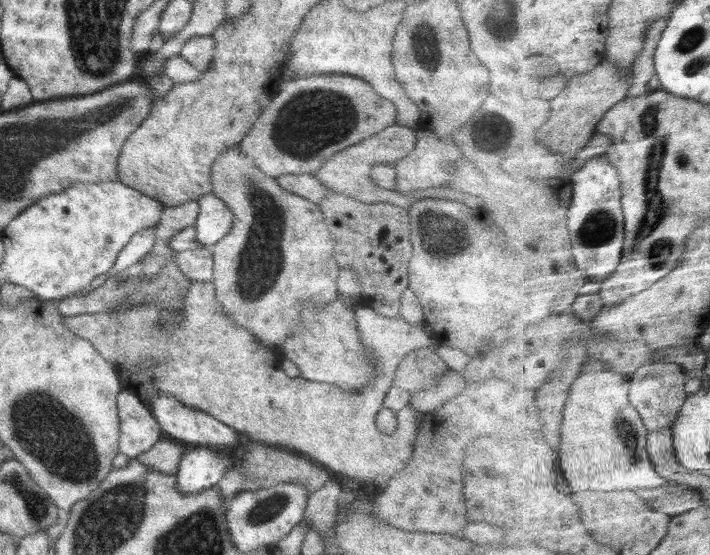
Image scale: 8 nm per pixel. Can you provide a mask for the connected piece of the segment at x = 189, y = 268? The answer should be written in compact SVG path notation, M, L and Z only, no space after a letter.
M200 246L198 249L175 252L175 263L192 281L213 280L213 251Z

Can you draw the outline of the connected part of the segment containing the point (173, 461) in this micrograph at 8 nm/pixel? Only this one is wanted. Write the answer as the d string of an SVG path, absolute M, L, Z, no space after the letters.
M160 438L150 451L138 455L136 459L150 470L160 474L175 474L182 456L184 456L182 444Z

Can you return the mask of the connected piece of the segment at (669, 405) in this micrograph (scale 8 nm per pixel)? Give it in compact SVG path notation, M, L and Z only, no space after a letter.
M646 364L631 375L630 396L628 398L640 411L648 430L658 432L676 424L682 407L690 397L686 392L688 379L689 376L680 367L660 366L658 364Z

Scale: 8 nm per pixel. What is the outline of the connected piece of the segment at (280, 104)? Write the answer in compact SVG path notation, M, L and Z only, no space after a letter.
M314 74L280 82L239 149L268 176L314 174L334 153L388 128L396 118L396 106L380 98L368 82L348 74Z

